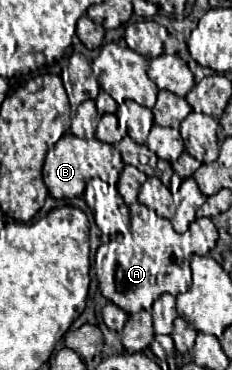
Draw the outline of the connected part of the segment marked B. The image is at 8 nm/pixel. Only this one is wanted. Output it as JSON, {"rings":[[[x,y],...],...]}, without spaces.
{"rings":[[[65,134],[47,154],[45,164],[43,164],[43,182],[49,190],[49,194],[57,200],[65,200],[65,198],[75,198],[81,196],[85,190],[85,184],[89,180],[89,162],[105,162],[105,172],[111,170],[111,146],[89,146],[89,140],[79,140],[73,134]]]}

